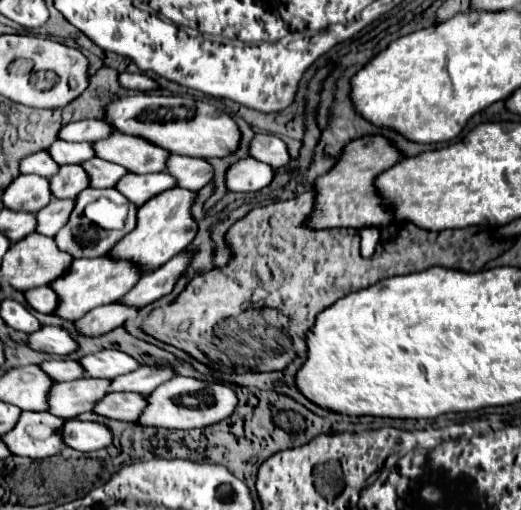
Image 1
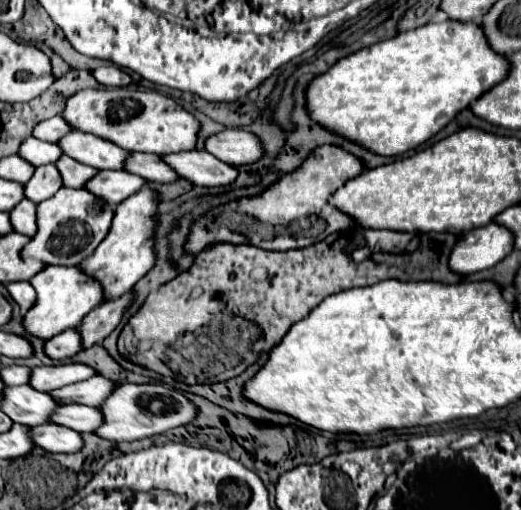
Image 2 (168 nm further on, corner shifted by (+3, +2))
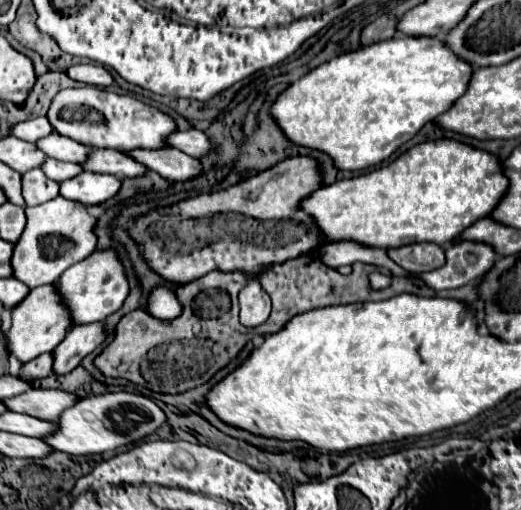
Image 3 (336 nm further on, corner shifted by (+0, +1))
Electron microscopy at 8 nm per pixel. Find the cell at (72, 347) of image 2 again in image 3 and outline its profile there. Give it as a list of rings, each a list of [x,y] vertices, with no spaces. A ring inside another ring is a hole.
[[[42,353],[40,357],[34,357],[32,361],[24,363],[22,369],[20,369],[20,375],[32,377],[32,381],[38,379],[38,377],[48,377],[48,373],[52,371],[52,363],[54,363],[52,353]]]

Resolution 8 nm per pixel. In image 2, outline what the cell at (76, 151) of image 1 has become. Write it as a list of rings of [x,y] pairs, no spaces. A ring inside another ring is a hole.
[[[29,136],[21,142],[17,156],[21,156],[33,166],[43,166],[43,164],[53,164],[61,156],[61,148],[57,144],[43,142],[43,140]]]

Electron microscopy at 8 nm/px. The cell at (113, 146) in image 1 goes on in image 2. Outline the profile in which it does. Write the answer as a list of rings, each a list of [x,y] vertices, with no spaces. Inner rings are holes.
[[[77,130],[65,134],[57,144],[61,144],[61,152],[65,156],[97,170],[123,170],[123,162],[129,156],[129,152],[117,148],[117,144]]]

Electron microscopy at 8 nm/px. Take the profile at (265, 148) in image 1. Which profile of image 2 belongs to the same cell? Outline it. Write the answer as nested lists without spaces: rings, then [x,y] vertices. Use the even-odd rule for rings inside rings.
[[[225,128],[209,136],[205,140],[205,150],[231,166],[251,164],[263,156],[263,148],[257,136],[241,128]]]

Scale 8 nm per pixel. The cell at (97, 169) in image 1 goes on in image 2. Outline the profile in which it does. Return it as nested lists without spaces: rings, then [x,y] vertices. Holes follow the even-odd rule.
[[[61,156],[61,160],[57,160],[55,166],[61,172],[65,188],[83,188],[83,184],[97,174],[95,168],[69,160],[69,156]]]

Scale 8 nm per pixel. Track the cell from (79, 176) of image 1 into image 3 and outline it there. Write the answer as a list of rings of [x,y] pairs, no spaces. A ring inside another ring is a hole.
[[[32,169],[22,175],[22,195],[26,205],[40,205],[60,195],[60,185],[44,175],[42,169]]]

